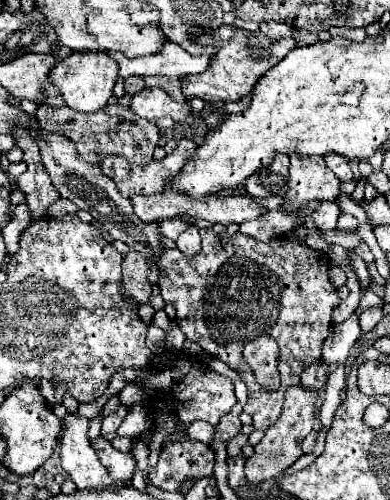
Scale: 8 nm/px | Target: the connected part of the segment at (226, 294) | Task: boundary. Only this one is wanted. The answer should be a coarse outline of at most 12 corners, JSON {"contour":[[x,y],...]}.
{"contour":[[203,228],[157,284],[197,344],[269,334],[281,390],[321,360],[329,256]]}

